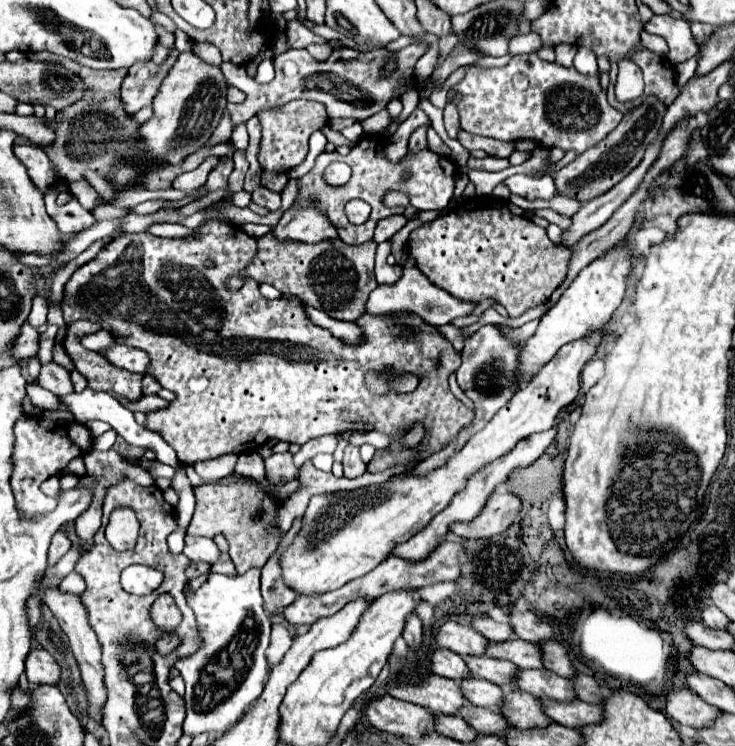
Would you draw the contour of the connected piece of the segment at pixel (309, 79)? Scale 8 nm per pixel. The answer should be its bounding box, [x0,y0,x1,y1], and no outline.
[221,43,427,127]

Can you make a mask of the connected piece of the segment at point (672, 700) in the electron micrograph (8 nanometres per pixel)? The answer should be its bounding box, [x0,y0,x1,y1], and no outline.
[665,689,719,729]

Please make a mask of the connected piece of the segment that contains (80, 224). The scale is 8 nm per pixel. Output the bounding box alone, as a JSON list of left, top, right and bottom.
[45,185,95,237]

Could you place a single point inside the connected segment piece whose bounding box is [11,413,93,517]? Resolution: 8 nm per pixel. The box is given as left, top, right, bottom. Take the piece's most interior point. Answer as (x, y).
(41, 447)

